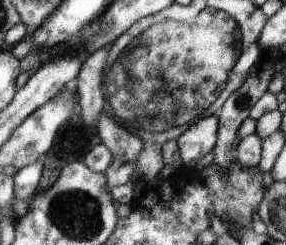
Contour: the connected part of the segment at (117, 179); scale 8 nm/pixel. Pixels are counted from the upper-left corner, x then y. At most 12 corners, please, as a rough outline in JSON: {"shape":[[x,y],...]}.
{"shape":[[107,110],[95,129],[111,155],[105,186],[134,185],[135,155],[143,141],[114,123]]}

